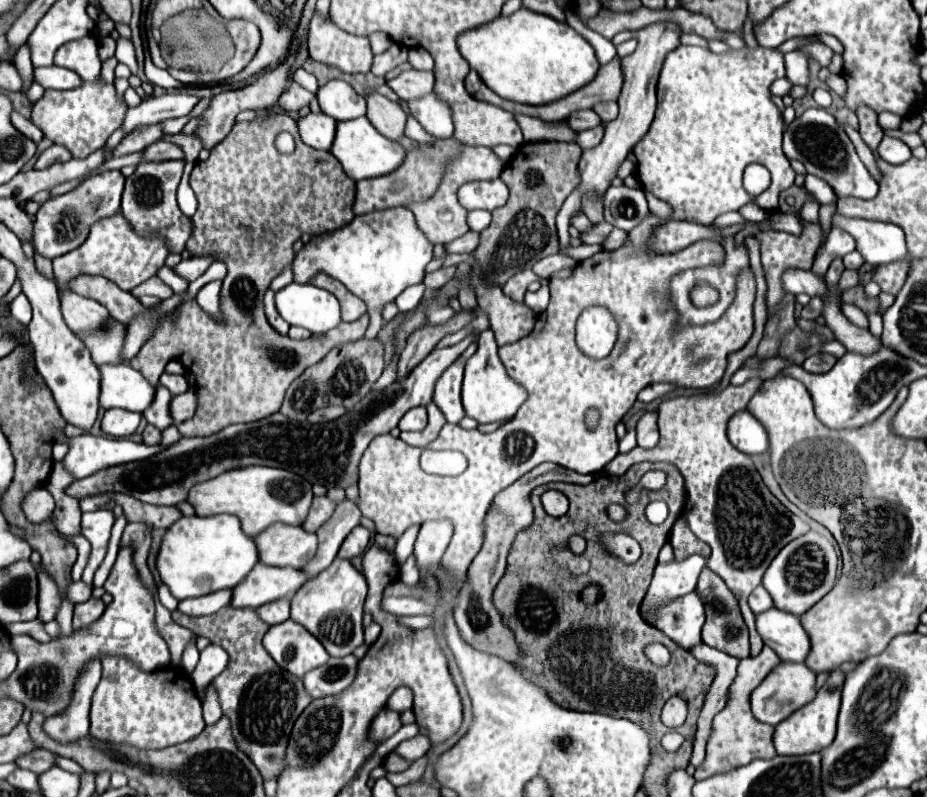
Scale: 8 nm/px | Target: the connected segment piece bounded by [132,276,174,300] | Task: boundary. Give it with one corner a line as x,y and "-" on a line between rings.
152,276
150,280
142,282
142,284
136,286
132,292
134,292
134,296
144,296
144,294
148,294
148,296
156,296
156,298
160,298
160,300
166,300
166,298
170,298
170,296
174,294
172,288
166,286
158,276

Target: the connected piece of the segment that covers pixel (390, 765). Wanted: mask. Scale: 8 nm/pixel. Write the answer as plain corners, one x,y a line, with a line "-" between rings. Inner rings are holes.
390,752
390,754
384,758
382,766
384,766
388,772
404,772
404,770
410,766
410,762
406,762
406,760
400,758
398,754

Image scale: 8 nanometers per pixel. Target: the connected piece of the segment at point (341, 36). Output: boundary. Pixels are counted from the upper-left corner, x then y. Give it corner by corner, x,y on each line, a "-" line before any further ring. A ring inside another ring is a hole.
314,16
308,34
308,54
312,60
334,66
342,72
370,72
372,50
368,38
352,36
336,28
332,20

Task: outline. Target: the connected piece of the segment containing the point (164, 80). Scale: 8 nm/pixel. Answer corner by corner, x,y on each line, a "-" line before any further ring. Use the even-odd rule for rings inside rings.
146,62
146,64
144,64
144,70
146,70
148,80
150,80
152,84
156,84
156,86
162,86
162,88
166,88
166,90
172,90
172,88
180,88
180,86
182,86
182,84
180,84
178,80
174,80
166,70
160,70
160,68
152,66
152,62

